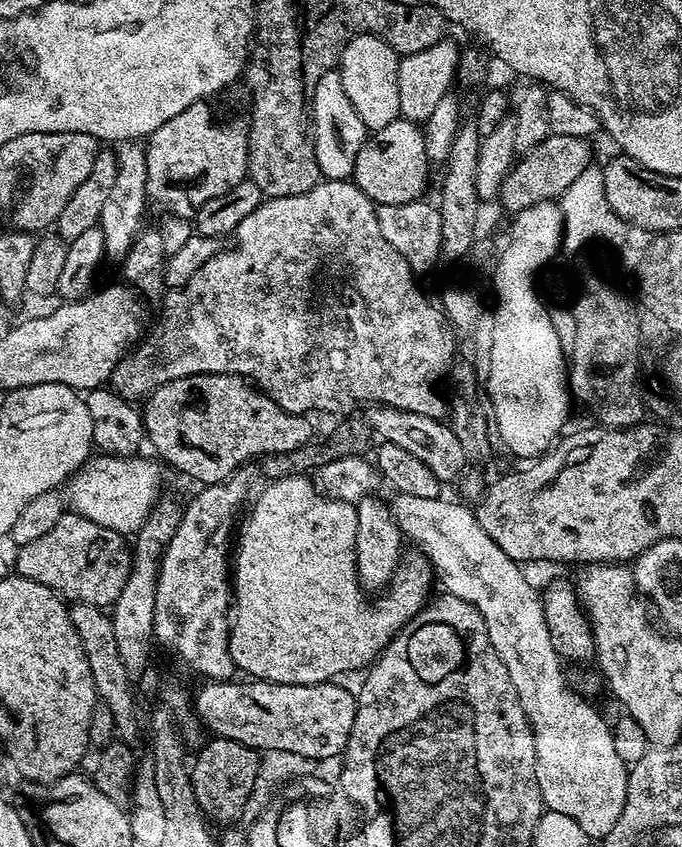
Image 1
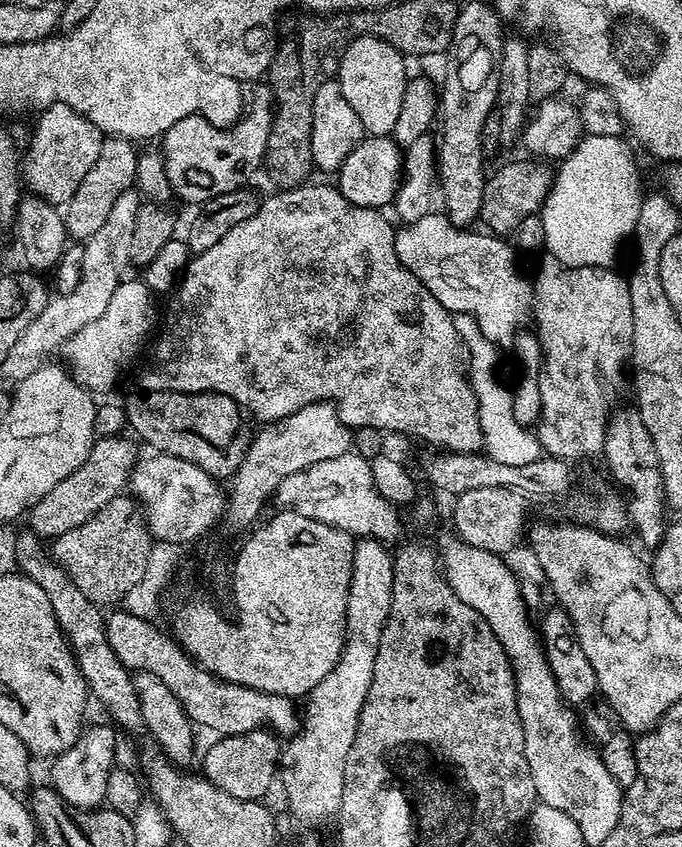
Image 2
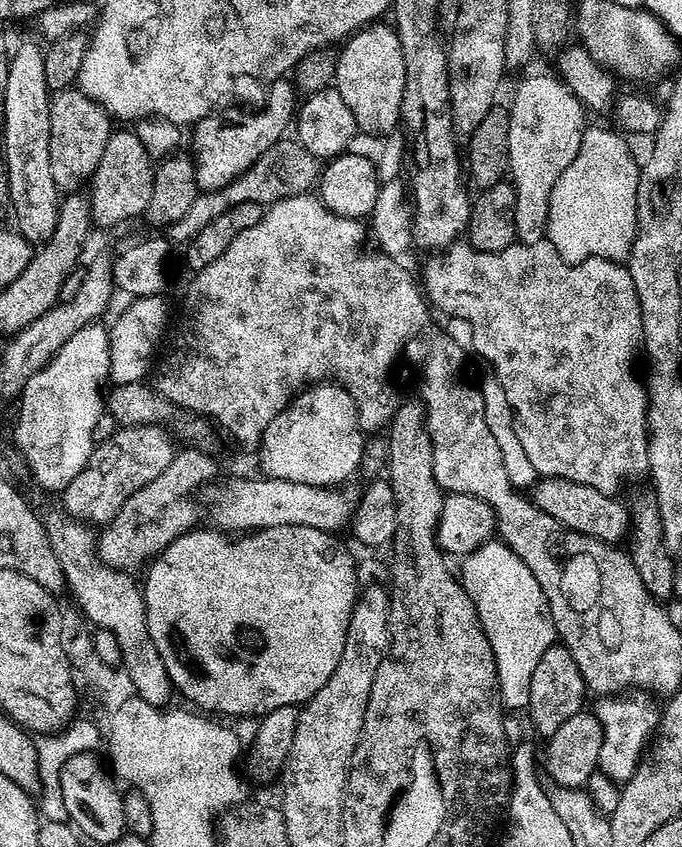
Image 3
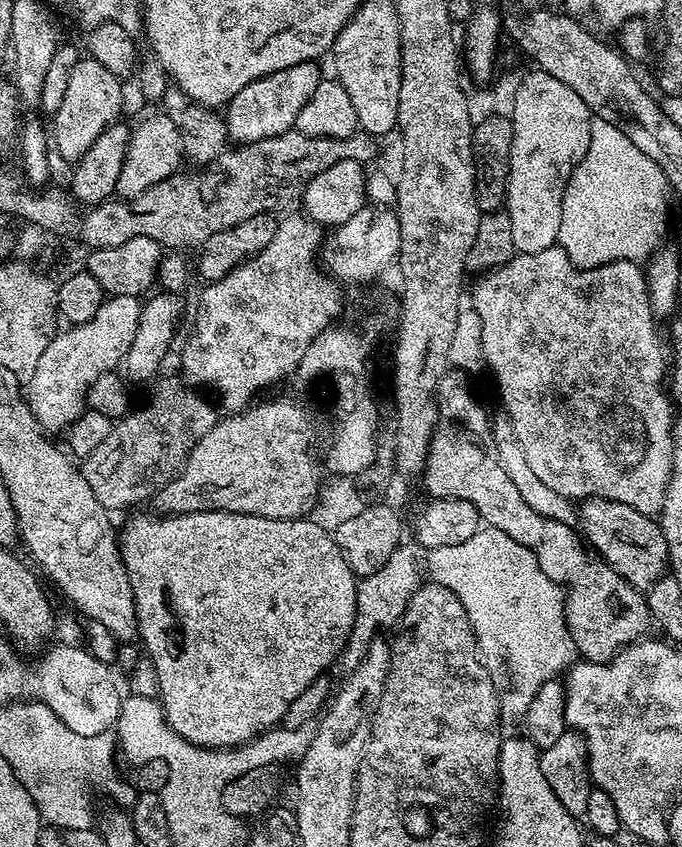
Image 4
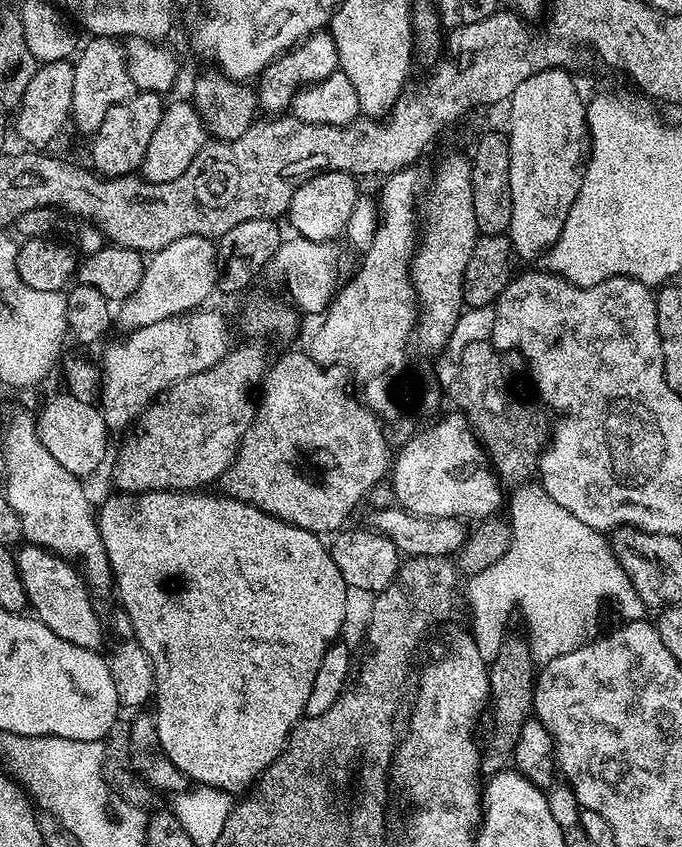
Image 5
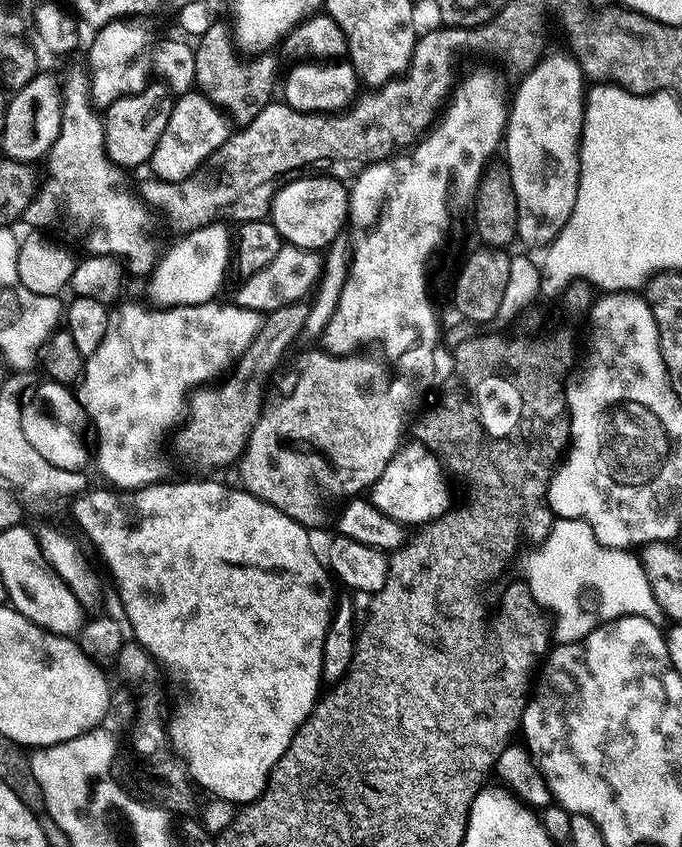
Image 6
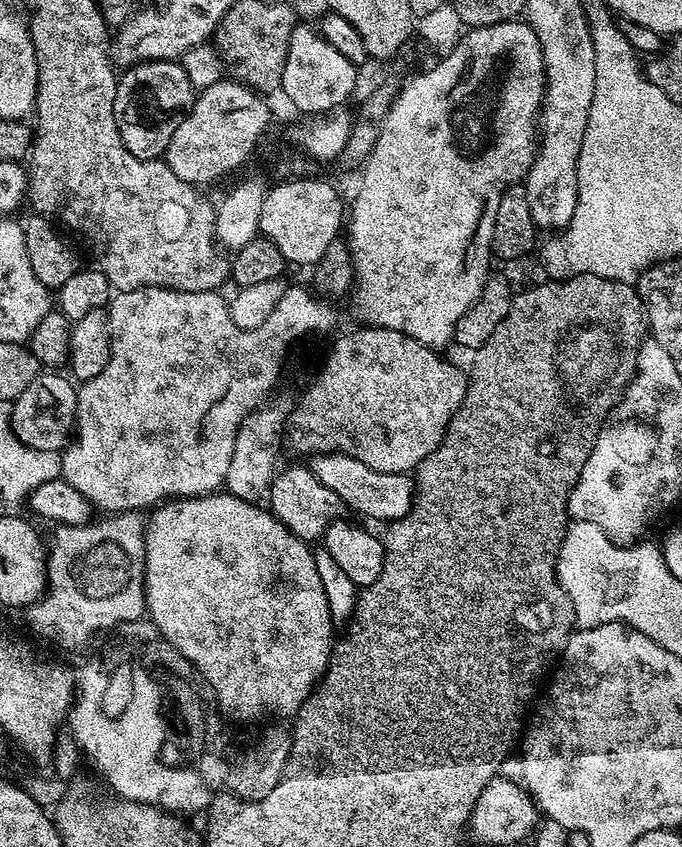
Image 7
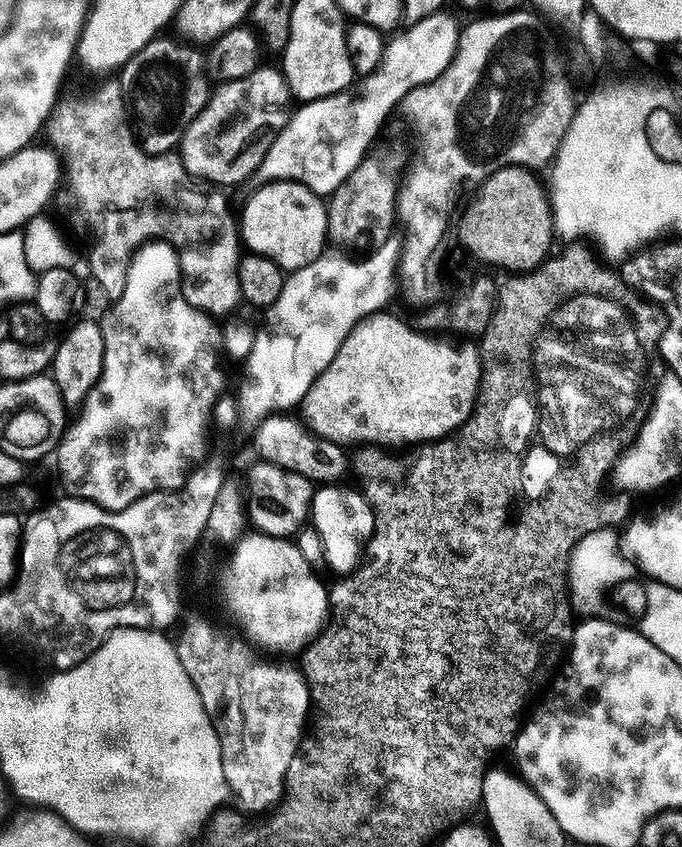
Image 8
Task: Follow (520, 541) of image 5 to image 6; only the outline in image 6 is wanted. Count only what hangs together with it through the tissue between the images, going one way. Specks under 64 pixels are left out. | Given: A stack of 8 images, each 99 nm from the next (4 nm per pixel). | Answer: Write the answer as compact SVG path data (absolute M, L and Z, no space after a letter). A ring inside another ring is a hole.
M581 520L555 521L544 545L527 558L531 569L532 588L544 604L558 610L559 621L555 639L562 644L584 640L600 624L623 616L641 616L663 625L664 609L656 600L644 561L635 551L607 548L594 538L594 530Z

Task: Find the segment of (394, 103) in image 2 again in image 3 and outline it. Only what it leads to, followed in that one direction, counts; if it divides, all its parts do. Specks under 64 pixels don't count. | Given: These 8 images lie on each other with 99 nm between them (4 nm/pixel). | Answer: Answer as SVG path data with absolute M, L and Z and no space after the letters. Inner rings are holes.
M373 22L352 33L343 41L334 60L334 86L338 94L342 94L342 102L350 106L350 114L354 114L354 122L361 133L383 138L397 131L401 123L402 90L406 86L406 62L402 62L402 42L398 42L398 34L391 23Z

